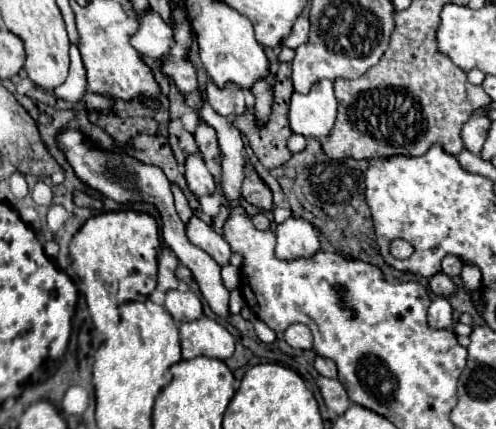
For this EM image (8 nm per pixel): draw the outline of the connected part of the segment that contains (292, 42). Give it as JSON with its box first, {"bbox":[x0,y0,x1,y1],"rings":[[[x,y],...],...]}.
{"bbox":[281,16,309,50],"rings":[[[299,16],[299,18],[293,22],[293,28],[291,28],[289,36],[283,38],[281,44],[295,50],[295,48],[299,48],[301,44],[305,44],[307,38],[309,38],[309,20],[303,18],[303,16]]]}

